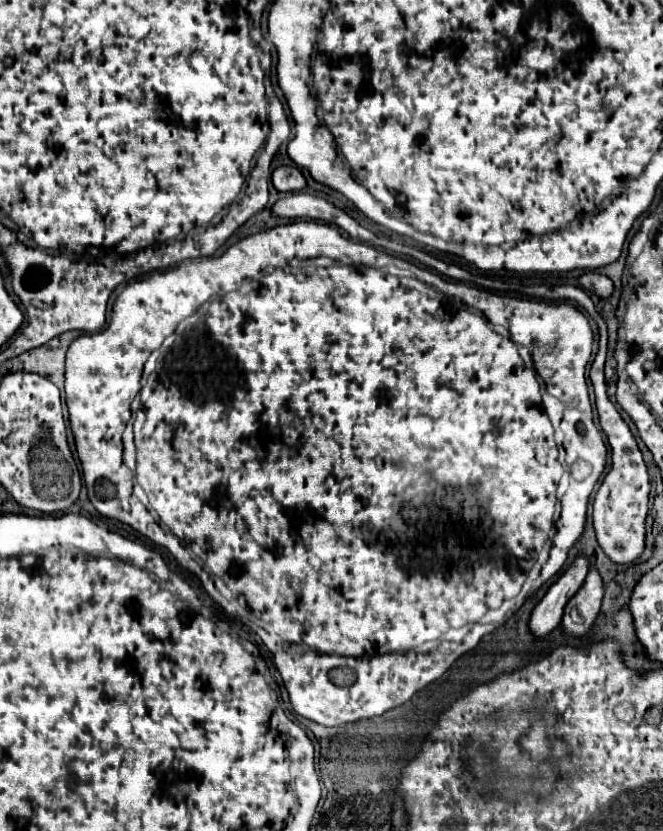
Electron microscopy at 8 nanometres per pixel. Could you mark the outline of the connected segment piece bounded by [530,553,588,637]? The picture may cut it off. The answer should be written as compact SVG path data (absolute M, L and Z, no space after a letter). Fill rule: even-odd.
M578 553L574 563L548 589L548 593L542 597L542 601L532 611L530 629L536 637L548 635L562 621L564 607L572 599L572 595L580 589L580 585L584 583L586 573L588 573L588 557L584 553Z

